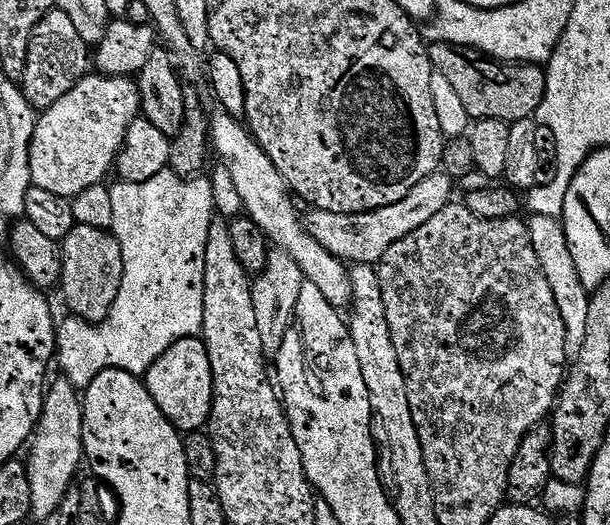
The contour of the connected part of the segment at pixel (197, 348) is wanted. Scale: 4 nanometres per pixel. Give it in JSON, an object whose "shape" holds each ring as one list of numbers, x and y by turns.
{"shape":[[186,337,173,343,173,347,169,347,169,351,165,351,165,355,161,355,161,359,153,363,153,367,149,367,145,374,145,384,157,407,161,407,163,414,171,420,180,434,202,430,210,422,213,371,209,367,205,343,199,337]]}

